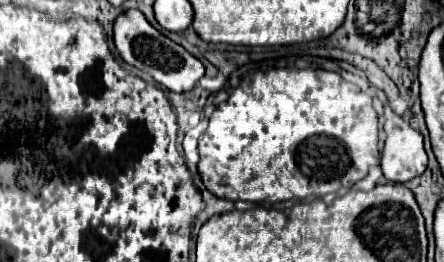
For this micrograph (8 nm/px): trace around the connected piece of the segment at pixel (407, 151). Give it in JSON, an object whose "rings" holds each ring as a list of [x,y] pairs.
{"rings":[[[385,107],[387,139],[381,153],[381,169],[387,181],[405,183],[427,169],[427,153],[423,149],[423,137],[411,129],[403,117],[395,115],[391,107]]]}

